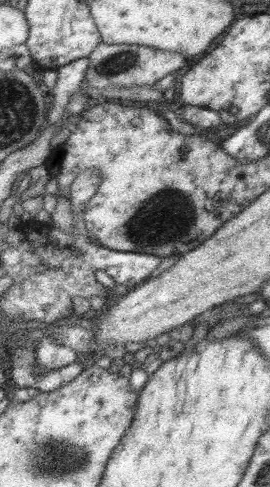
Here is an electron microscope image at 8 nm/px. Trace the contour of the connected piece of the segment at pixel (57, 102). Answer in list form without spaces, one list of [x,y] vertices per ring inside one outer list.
[[[77,58],[56,68],[56,83],[49,95],[46,122],[54,124],[62,120],[67,103],[74,92],[83,86],[88,58]]]

